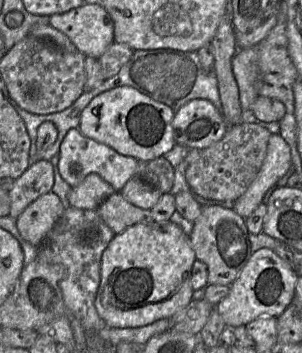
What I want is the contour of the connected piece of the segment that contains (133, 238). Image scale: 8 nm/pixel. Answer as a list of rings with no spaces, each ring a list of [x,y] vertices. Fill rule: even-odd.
[[[170,220],[137,223],[115,234],[101,256],[100,284],[94,301],[99,316],[108,327],[116,328],[138,327],[162,318],[170,319],[192,301],[190,278],[195,260],[189,236]]]

